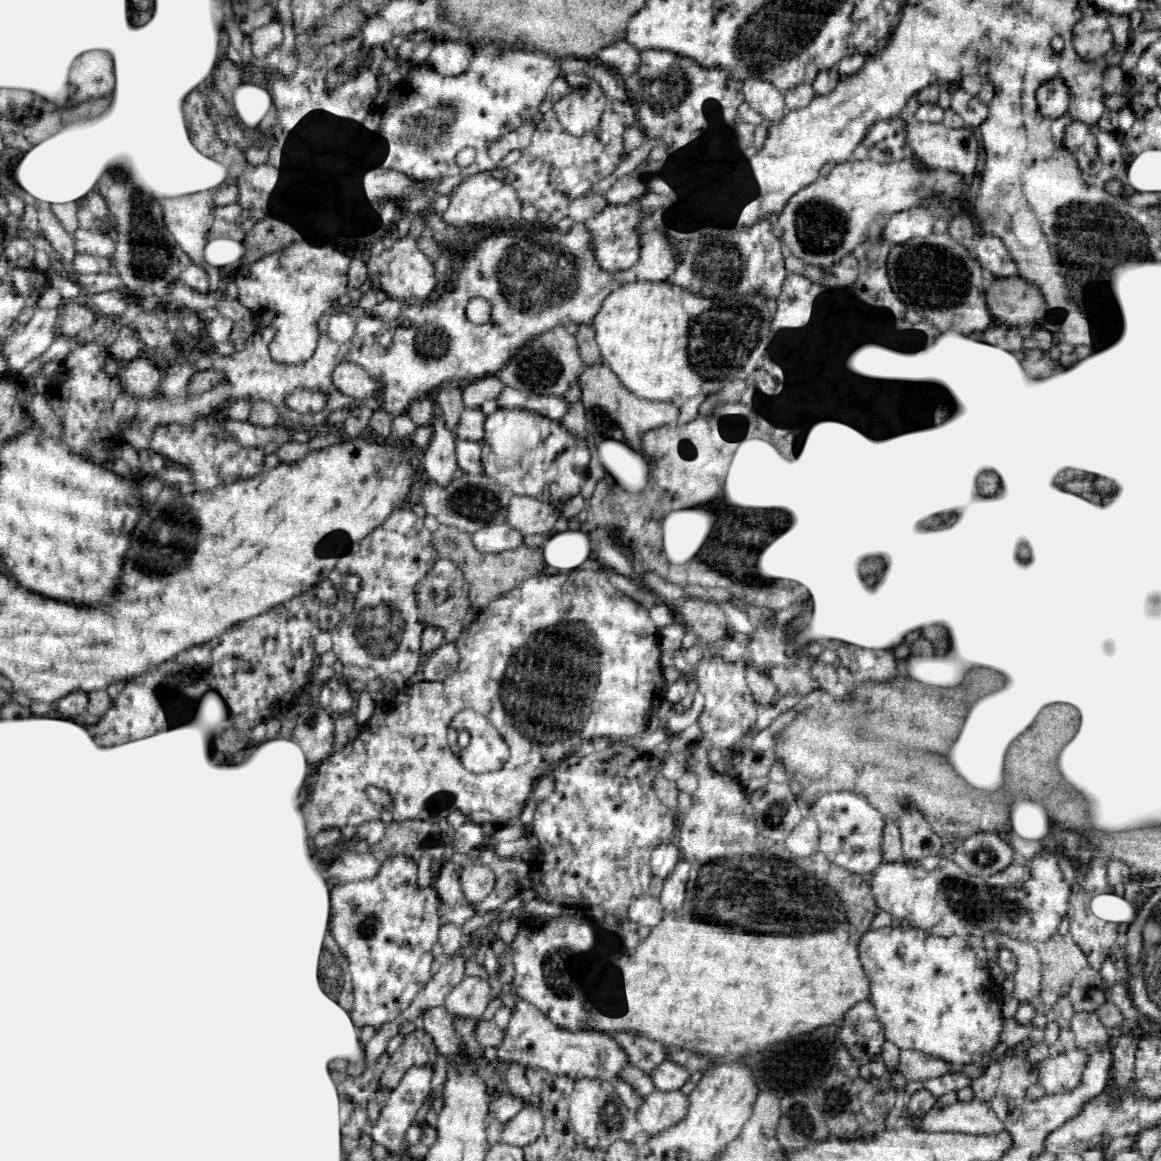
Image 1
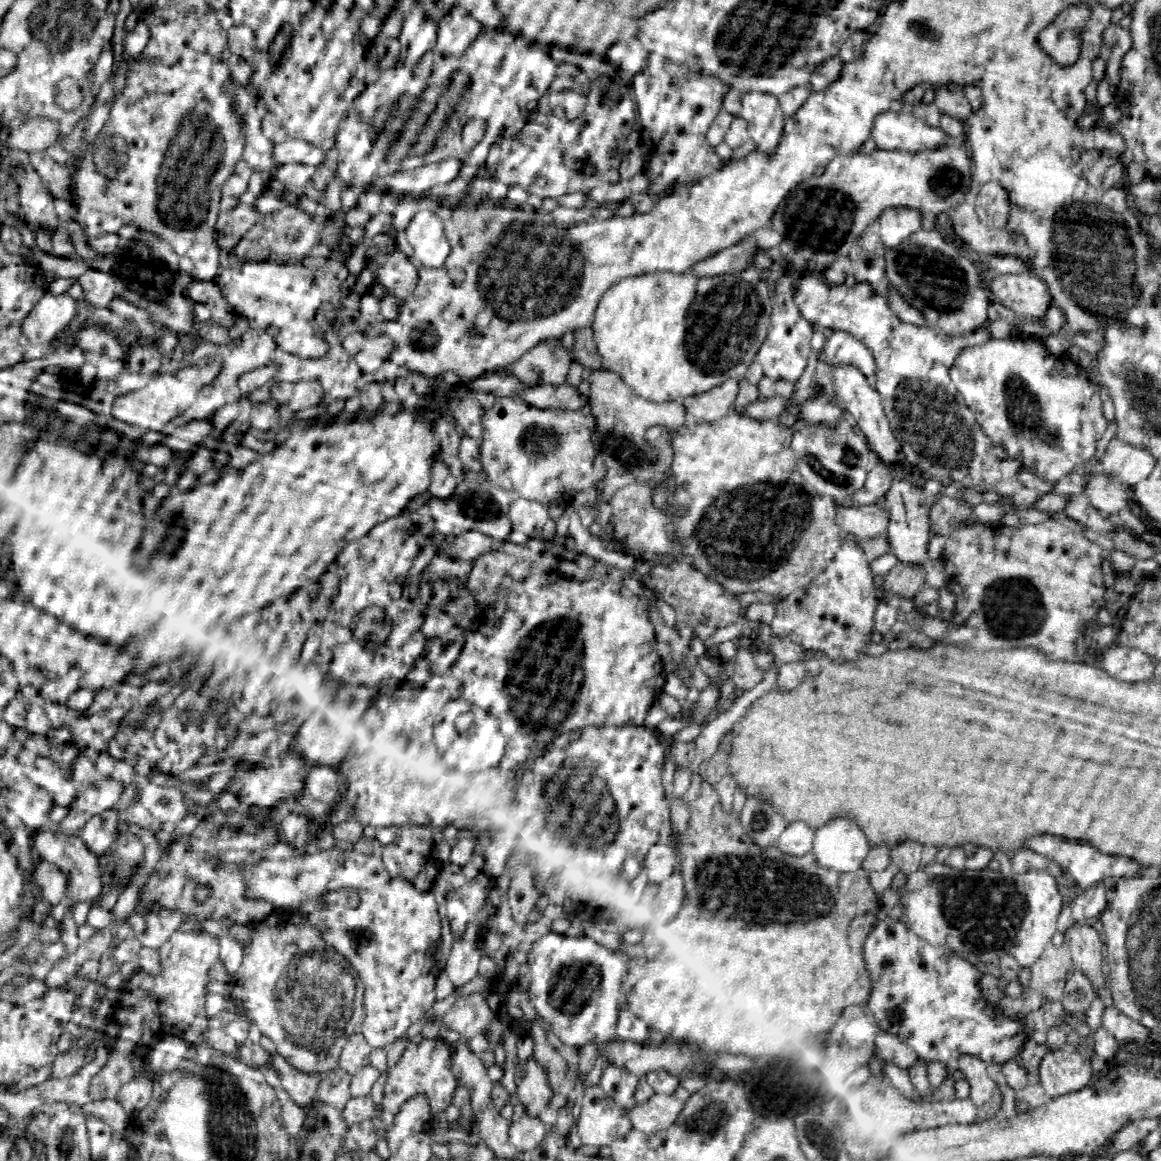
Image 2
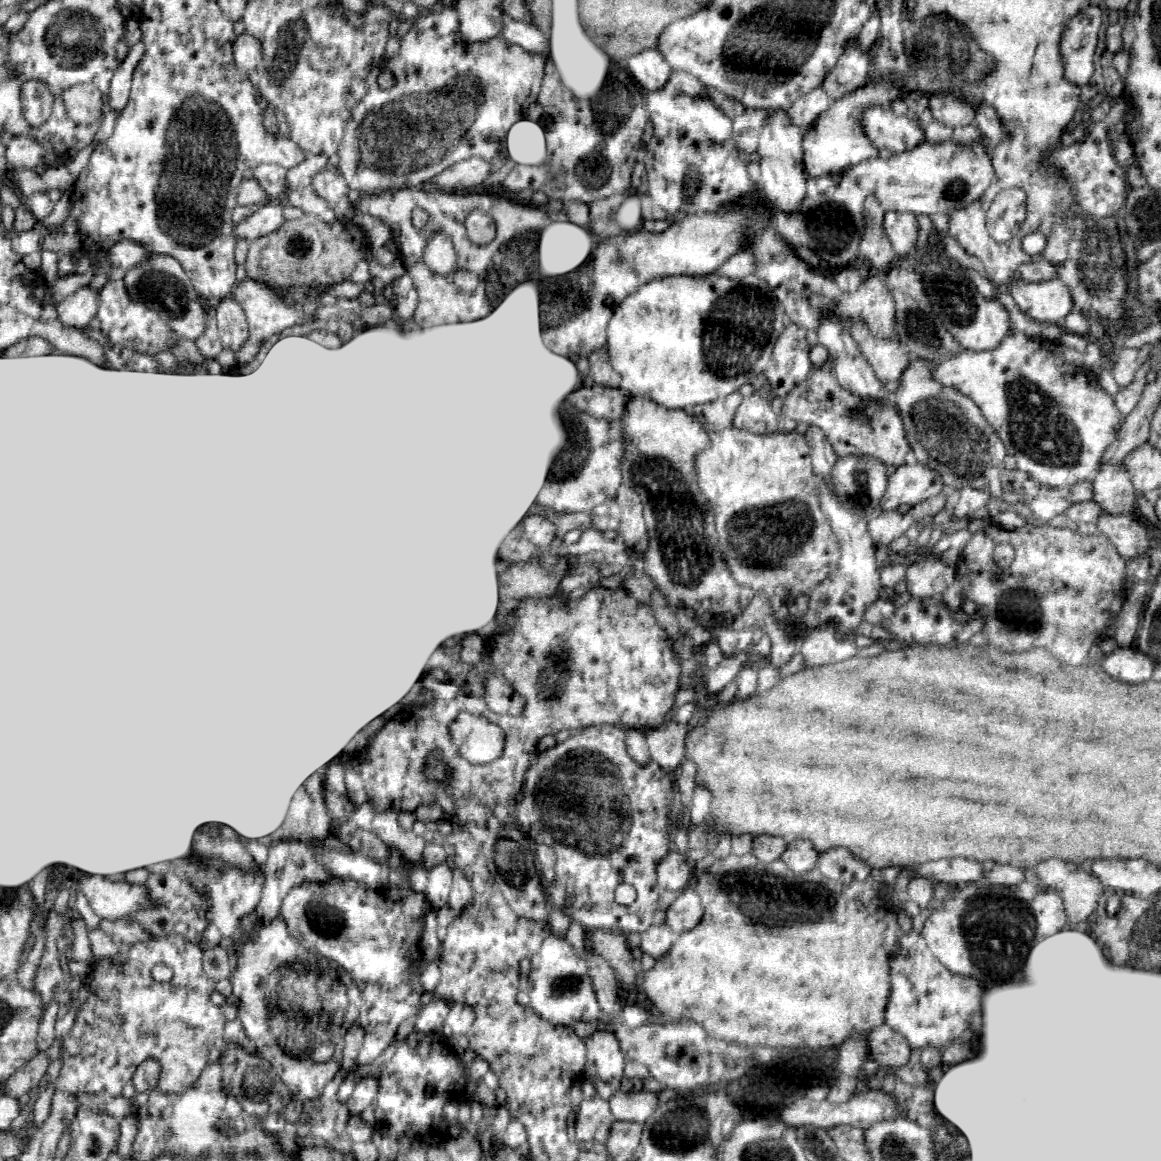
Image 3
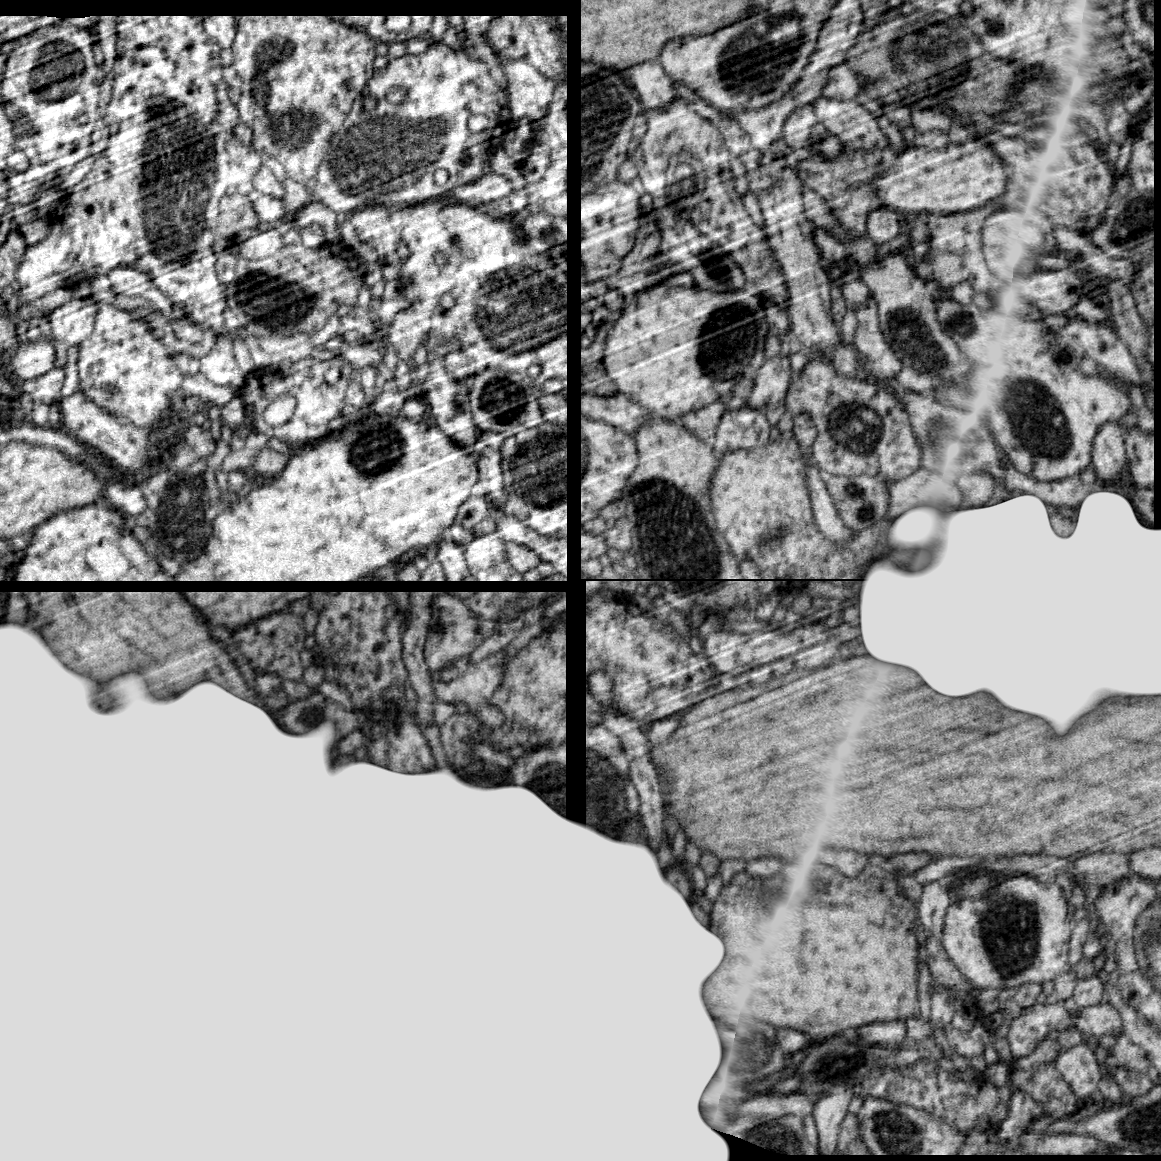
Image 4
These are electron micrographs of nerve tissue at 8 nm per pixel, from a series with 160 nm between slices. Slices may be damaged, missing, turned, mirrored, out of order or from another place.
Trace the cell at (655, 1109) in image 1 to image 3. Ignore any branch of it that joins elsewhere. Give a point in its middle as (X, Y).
(636, 1108)

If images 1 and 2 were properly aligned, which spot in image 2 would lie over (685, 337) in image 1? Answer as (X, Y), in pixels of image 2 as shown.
(677, 331)

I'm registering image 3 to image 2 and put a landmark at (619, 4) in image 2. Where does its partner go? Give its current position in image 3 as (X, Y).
(627, 10)

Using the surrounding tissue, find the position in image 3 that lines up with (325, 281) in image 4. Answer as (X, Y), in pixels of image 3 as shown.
(342, 258)

